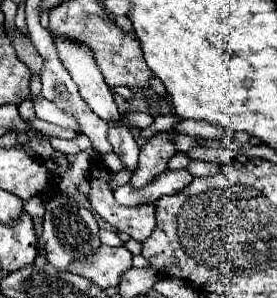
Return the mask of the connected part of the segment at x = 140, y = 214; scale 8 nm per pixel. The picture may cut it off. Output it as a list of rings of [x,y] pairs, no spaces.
[[[106,168],[88,170],[86,178],[92,186],[88,198],[92,202],[92,208],[118,232],[126,232],[134,240],[144,242],[154,230],[154,210],[150,206],[136,206],[136,208],[120,206],[112,196],[112,188],[108,186],[108,176],[110,172]]]

